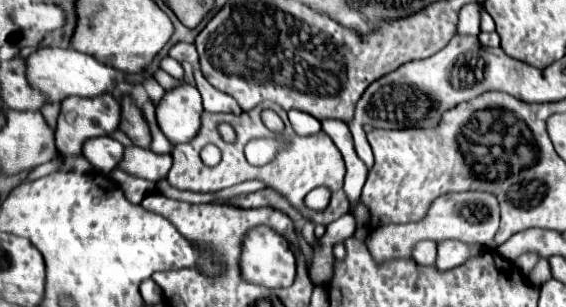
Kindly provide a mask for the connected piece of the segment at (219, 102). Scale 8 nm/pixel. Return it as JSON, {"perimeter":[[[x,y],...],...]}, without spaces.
{"perimeter":[[[199,67],[193,69],[193,77],[195,77],[197,89],[199,89],[201,97],[203,97],[203,107],[205,107],[205,111],[225,111],[225,113],[235,113],[235,115],[241,113],[241,109],[237,107],[237,101],[235,101],[233,97],[225,95],[225,93],[219,93],[217,89],[213,89],[213,87],[205,81],[205,77],[203,77],[203,73],[201,73]]]}

